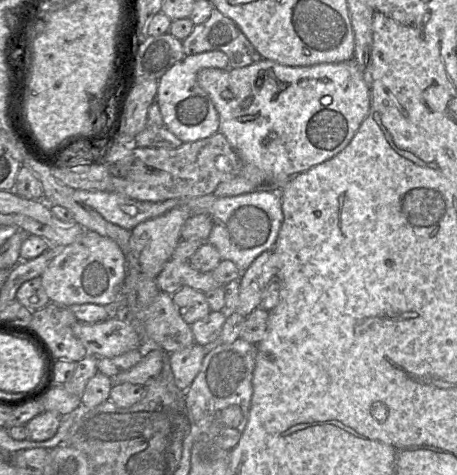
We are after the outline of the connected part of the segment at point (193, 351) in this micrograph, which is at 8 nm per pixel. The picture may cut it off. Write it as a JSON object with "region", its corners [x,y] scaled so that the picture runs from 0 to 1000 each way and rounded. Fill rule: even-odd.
{"region":[[[425,722],[368,747],[385,813],[405,827],[435,785],[453,733]]]}

